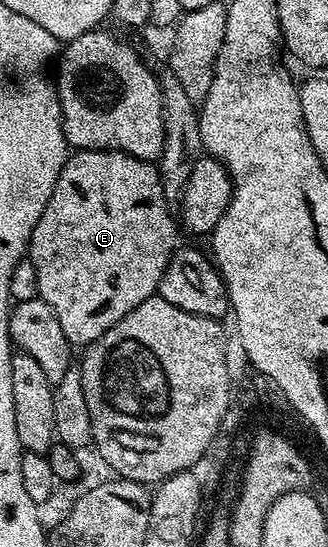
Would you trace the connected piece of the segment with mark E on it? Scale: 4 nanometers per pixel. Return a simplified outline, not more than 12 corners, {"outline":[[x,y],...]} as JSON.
{"outline":[[71,153],[30,233],[71,343],[155,297],[178,230],[153,161]]}

